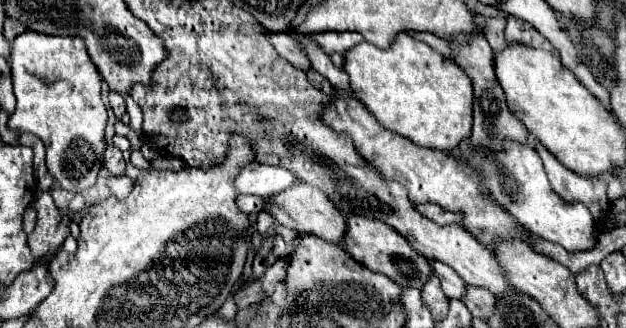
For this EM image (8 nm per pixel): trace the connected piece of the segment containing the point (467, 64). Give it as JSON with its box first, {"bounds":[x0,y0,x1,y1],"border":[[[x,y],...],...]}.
{"bounds":[451,36,529,152],"border":[[[473,36],[469,44],[451,44],[457,50],[455,62],[471,76],[475,100],[473,100],[473,132],[471,132],[471,144],[475,148],[489,148],[489,152],[501,152],[505,140],[515,140],[521,144],[527,144],[529,132],[525,130],[523,122],[509,110],[505,102],[505,92],[495,76],[495,52],[491,50],[485,36]]]}

